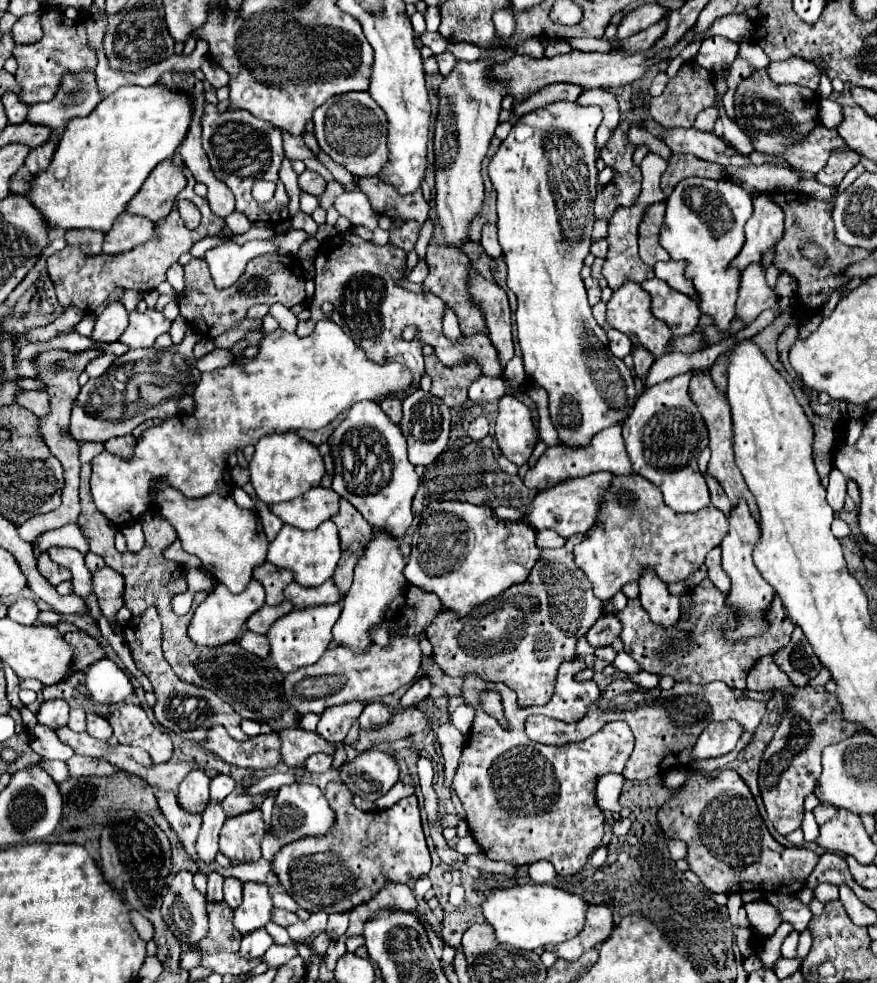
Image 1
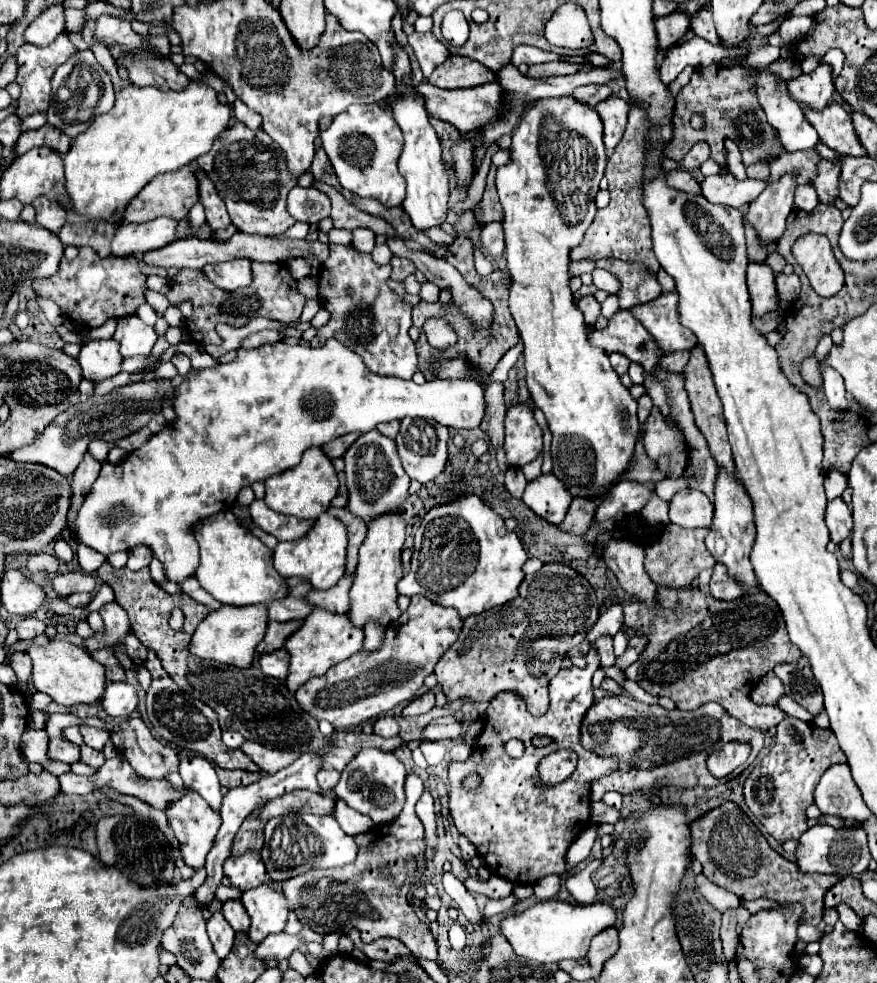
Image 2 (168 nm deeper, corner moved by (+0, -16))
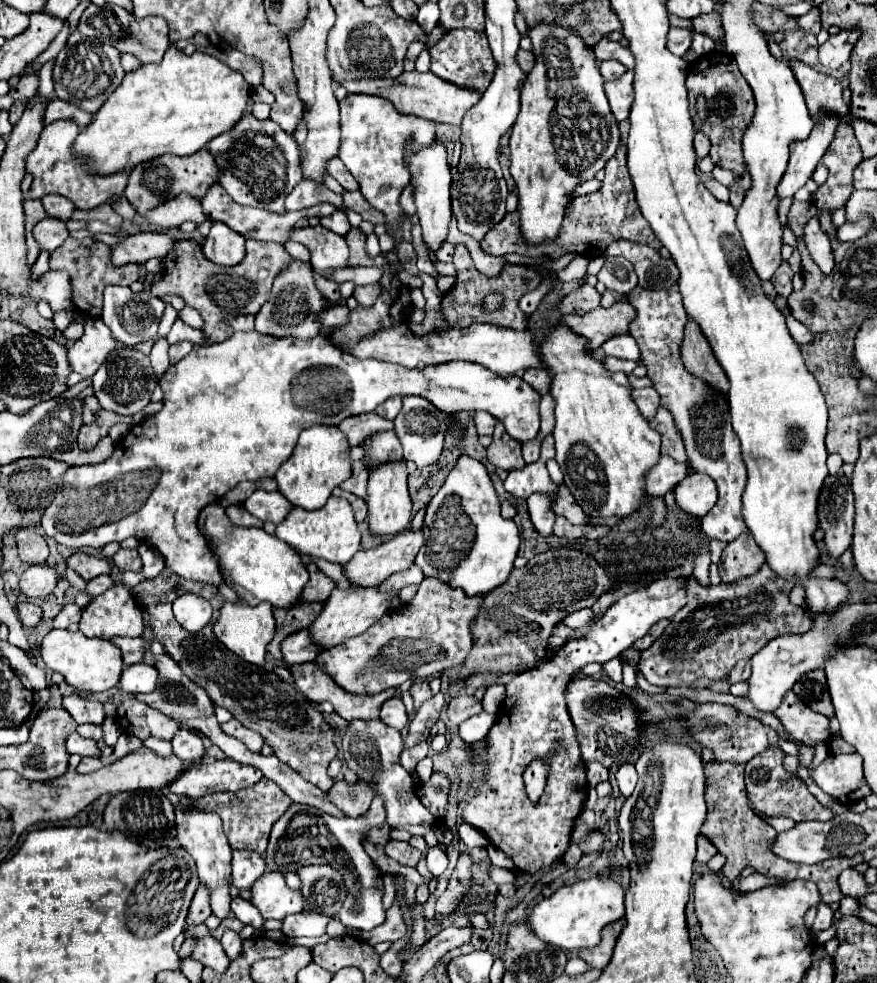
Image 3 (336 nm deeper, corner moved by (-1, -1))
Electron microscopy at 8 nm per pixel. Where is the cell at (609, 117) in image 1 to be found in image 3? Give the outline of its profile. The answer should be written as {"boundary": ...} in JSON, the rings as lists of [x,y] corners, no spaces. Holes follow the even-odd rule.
{"boundary":[[[628,69],[622,77],[606,83],[606,97],[610,101],[612,113],[614,113],[618,123],[628,119],[628,113],[630,113],[630,107],[632,107],[632,101],[634,101],[632,81],[634,81],[634,71]]]}

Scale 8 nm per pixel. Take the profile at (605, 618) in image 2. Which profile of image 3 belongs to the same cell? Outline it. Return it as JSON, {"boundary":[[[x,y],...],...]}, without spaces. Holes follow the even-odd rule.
{"boundary":[[[580,609],[580,611],[574,611],[574,613],[566,615],[566,617],[562,617],[562,623],[572,627],[572,629],[576,629],[576,627],[588,625],[588,621],[592,621],[592,619],[594,619],[594,611],[592,609]]]}

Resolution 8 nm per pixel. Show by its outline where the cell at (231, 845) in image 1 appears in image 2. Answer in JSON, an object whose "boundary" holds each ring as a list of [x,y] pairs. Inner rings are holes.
{"boundary":[[[247,850],[241,856],[229,856],[223,868],[231,884],[239,890],[249,890],[265,882],[265,864],[257,850]]]}

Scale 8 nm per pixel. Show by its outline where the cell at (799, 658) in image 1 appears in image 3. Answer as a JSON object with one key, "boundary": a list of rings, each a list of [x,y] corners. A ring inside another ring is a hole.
{"boundary":[[[814,671],[814,673],[806,673],[806,677],[802,677],[794,689],[792,689],[812,711],[824,715],[824,717],[832,717],[834,715],[834,707],[830,701],[830,693],[828,693],[828,685],[826,685],[826,675],[824,671]]]}

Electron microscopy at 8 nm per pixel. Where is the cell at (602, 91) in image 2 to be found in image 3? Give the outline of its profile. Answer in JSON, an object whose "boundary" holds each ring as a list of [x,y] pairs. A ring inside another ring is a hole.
{"boundary":[[[610,59],[610,61],[602,61],[600,63],[600,71],[602,71],[602,77],[606,81],[612,81],[612,79],[618,79],[620,75],[624,75],[626,73],[626,67],[620,61]]]}

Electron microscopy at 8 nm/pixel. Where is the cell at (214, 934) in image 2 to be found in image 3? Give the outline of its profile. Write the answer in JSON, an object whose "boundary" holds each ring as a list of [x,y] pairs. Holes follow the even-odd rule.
{"boundary":[[[226,931],[224,937],[220,939],[220,943],[222,943],[222,947],[224,947],[224,951],[226,951],[230,961],[234,961],[240,955],[240,951],[242,951],[242,939],[234,931]]]}

